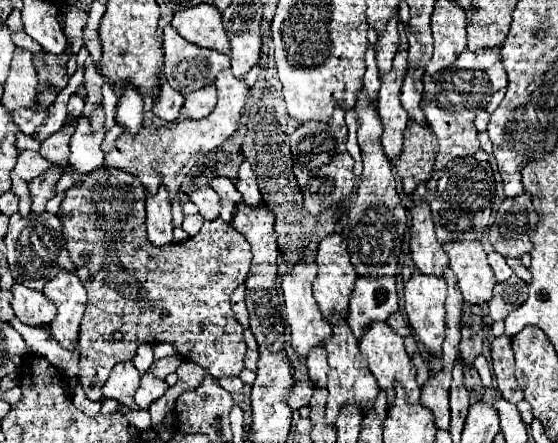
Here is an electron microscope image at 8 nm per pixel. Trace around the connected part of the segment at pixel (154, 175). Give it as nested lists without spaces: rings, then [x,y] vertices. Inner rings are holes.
[[[224,69],[216,77],[216,89],[218,89],[218,103],[208,117],[198,119],[198,121],[180,121],[180,123],[174,123],[170,127],[160,127],[160,129],[144,127],[142,133],[138,135],[130,135],[124,131],[120,139],[116,141],[114,149],[106,155],[104,167],[118,167],[136,175],[144,183],[148,193],[156,193],[158,185],[162,183],[168,187],[168,193],[170,193],[168,197],[172,199],[174,193],[178,193],[190,167],[206,153],[220,147],[238,127],[240,113],[248,99],[250,87],[246,85],[244,79],[234,77],[230,69]]]

